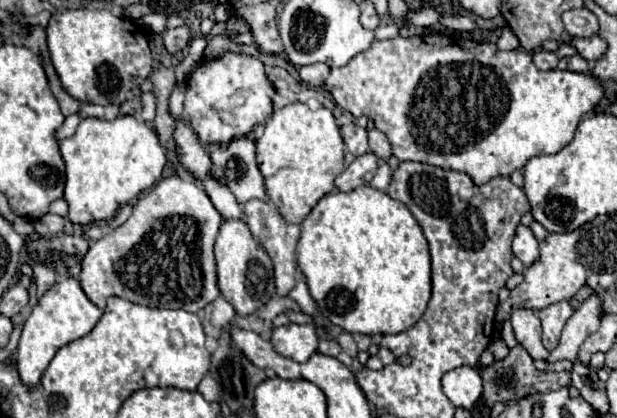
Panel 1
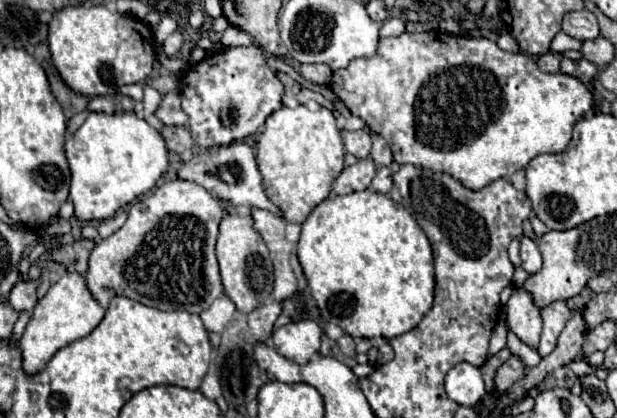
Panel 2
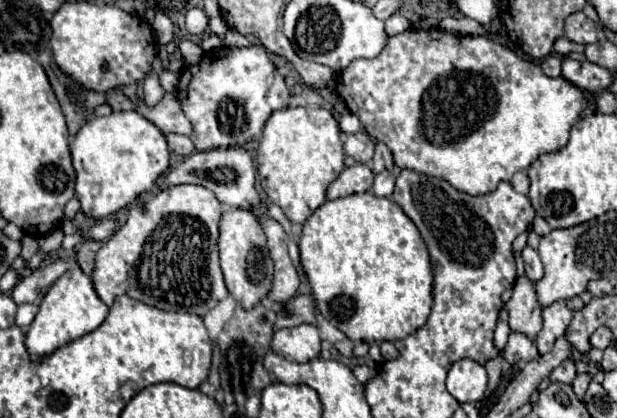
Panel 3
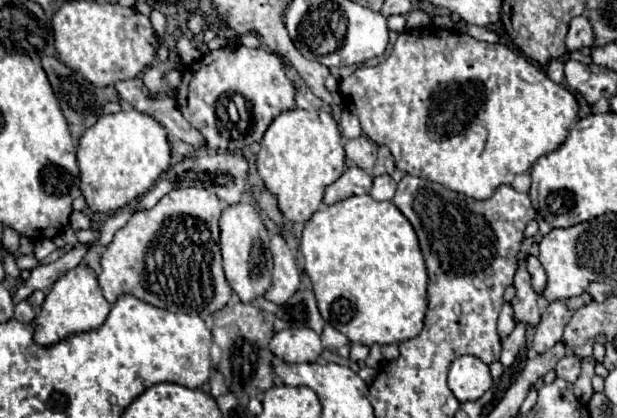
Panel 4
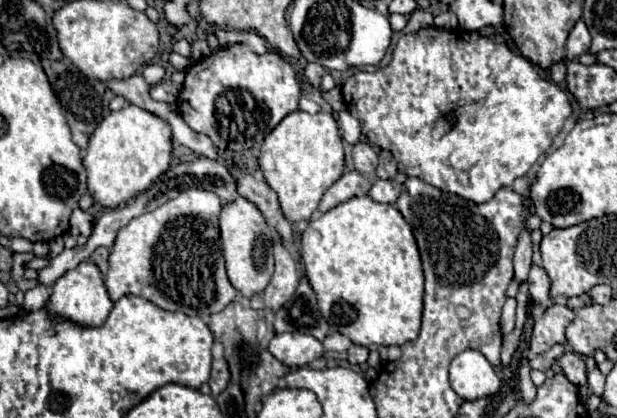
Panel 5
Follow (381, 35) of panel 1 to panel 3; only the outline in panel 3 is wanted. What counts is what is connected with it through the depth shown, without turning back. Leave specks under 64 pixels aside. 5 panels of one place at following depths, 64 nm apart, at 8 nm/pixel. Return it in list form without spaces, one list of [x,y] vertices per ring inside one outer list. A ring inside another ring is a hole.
[[[392,14],[388,20],[386,20],[386,32],[388,36],[394,36],[394,34],[400,34],[404,30],[410,28],[410,22],[402,16],[402,14]]]

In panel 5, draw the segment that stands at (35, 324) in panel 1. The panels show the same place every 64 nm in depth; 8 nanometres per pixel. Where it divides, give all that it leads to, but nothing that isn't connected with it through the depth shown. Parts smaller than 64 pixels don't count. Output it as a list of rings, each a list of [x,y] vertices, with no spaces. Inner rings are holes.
[[[90,260],[80,262],[74,270],[68,270],[64,276],[60,276],[60,280],[56,280],[56,284],[52,286],[52,294],[50,294],[50,300],[46,304],[46,308],[52,314],[62,316],[62,318],[72,320],[72,322],[82,324],[82,326],[100,326],[100,324],[104,324],[110,310],[112,310],[112,306],[114,306],[114,302],[108,296],[104,278],[102,278],[98,266],[92,264]]]

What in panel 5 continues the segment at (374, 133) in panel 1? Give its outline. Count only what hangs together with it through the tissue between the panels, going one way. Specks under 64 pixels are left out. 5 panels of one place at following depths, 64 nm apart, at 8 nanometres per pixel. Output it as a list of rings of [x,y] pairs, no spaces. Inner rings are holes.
[[[382,150],[380,152],[380,164],[378,164],[378,170],[376,170],[376,176],[382,178],[382,180],[392,180],[396,176],[396,160],[394,156],[388,152],[388,150]]]

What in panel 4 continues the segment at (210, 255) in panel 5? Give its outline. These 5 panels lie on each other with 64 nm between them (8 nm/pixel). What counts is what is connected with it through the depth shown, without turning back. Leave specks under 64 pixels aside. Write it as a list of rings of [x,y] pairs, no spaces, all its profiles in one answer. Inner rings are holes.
[[[178,188],[170,192],[156,204],[152,210],[136,212],[124,228],[114,234],[112,244],[106,248],[102,256],[102,274],[98,276],[100,288],[110,304],[116,302],[120,294],[132,294],[156,308],[164,308],[170,312],[184,312],[190,316],[206,318],[218,310],[222,310],[228,300],[234,296],[230,284],[226,282],[222,270],[220,256],[220,230],[218,218],[222,212],[222,204],[214,192],[204,188]]]

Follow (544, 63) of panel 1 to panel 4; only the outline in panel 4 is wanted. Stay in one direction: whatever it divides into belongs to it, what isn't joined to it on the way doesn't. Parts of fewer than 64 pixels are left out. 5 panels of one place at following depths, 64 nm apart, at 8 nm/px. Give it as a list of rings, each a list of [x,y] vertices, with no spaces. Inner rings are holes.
[[[552,60],[548,66],[546,66],[546,74],[552,82],[560,84],[564,82],[564,60]]]

